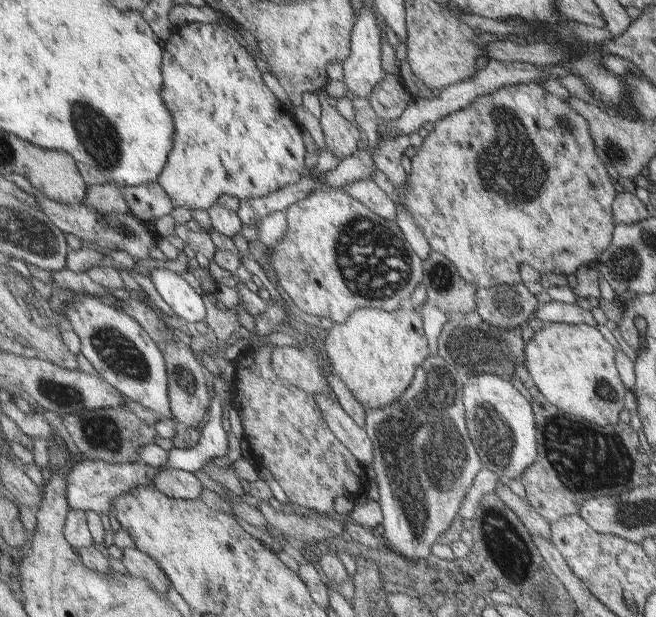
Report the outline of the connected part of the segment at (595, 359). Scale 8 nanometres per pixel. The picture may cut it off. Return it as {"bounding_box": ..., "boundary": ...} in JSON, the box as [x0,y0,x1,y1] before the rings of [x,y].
{"bounding_box":[524,323,625,427],"boundary":[[[548,323],[524,343],[524,366],[537,390],[567,415],[604,427],[617,423],[625,388],[615,368],[611,344],[586,324]]]}

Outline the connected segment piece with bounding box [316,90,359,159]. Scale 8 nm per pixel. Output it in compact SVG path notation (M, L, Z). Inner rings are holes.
M324 90L316 92L318 101L323 105L318 118L325 146L340 159L348 157L357 149L358 128L355 123L345 120L335 108L327 106L329 97Z

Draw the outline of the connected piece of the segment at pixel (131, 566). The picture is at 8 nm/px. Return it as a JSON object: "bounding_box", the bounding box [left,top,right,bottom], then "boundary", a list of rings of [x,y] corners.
{"bounding_box":[121,548,173,593],"boundary":[[[125,548],[121,560],[129,573],[145,577],[159,592],[165,593],[173,585],[157,561],[138,548]]]}

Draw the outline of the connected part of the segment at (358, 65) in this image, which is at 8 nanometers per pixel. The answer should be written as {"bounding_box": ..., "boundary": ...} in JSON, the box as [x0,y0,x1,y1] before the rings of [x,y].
{"bounding_box":[342,6,385,98],"boundary":[[[362,6],[357,15],[355,28],[351,32],[350,53],[342,64],[342,82],[347,87],[349,94],[356,94],[357,97],[368,98],[373,87],[384,77],[381,69],[381,39],[385,36],[383,22],[376,15],[374,7]]]}

